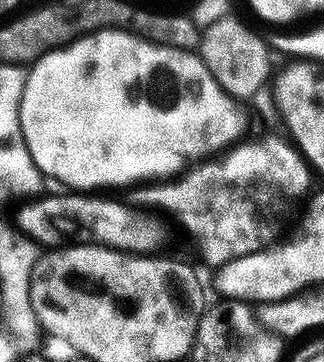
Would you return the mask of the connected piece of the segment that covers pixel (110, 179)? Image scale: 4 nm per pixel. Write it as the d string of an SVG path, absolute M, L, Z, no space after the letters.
M127 30L90 32L78 40L73 40L64 48L47 52L41 60L37 60L27 69L27 73L28 81L24 87L20 107L22 138L30 150L30 158L36 163L41 174L49 181L57 180L58 183L65 184L68 187L65 189L68 190L108 190L104 188L120 188L123 184L139 185L141 182L160 182L183 173L197 162L204 162L223 153L243 137L240 135L244 132L244 112L239 108L237 98L223 89L196 52L183 52L177 48L151 44L149 40L144 40L141 36L133 36Z

